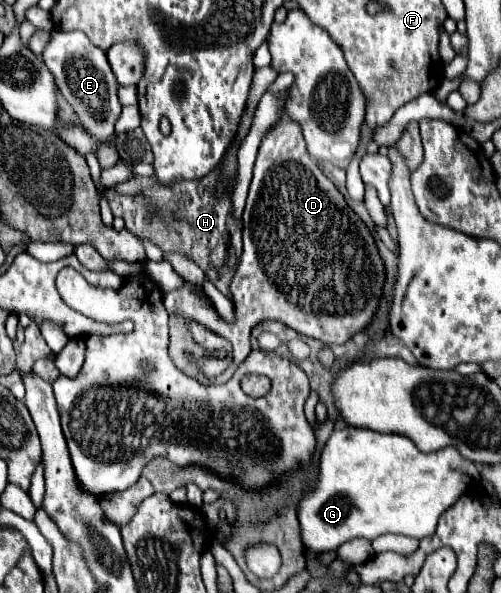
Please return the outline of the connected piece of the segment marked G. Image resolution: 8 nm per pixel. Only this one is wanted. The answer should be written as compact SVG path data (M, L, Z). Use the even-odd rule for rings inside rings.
M350 425L334 429L320 453L318 467L320 469L314 483L304 489L298 503L300 539L302 545L312 551L334 551L338 545L356 537L374 541L384 533L406 535L414 539L432 537L432 533L436 533L438 517L456 503L470 483L478 485L480 481L478 467L472 461L466 461L454 447L444 447L436 453L422 453L404 435L376 433L372 429Z

